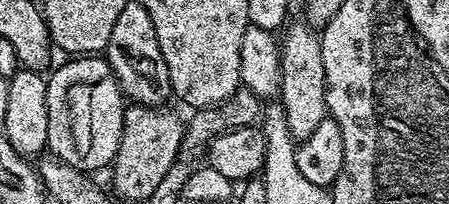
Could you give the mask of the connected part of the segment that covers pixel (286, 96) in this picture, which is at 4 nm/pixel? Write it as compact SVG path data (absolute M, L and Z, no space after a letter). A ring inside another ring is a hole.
M292 19L281 36L279 65L281 82L277 100L282 104L288 120L289 134L296 142L302 142L317 130L322 120L328 119L327 83L325 62L321 58L321 36L312 25L302 19ZM284 35L284 36L283 36Z

